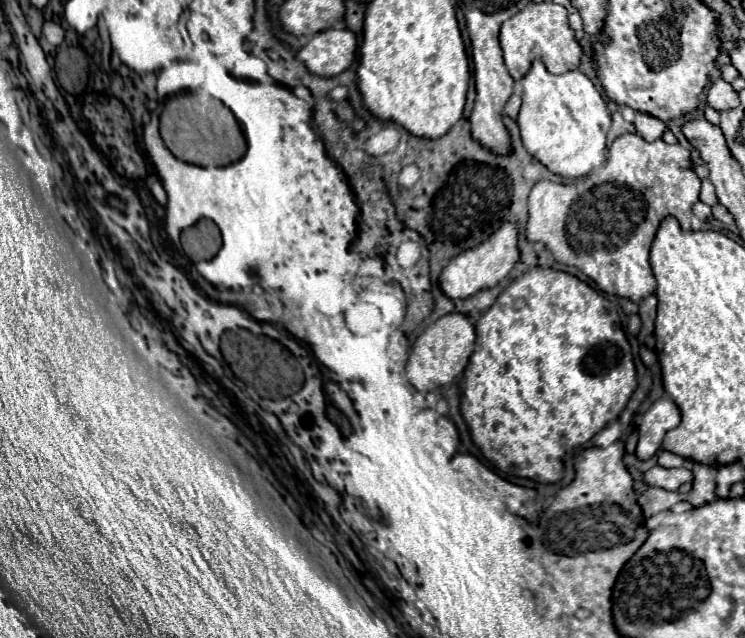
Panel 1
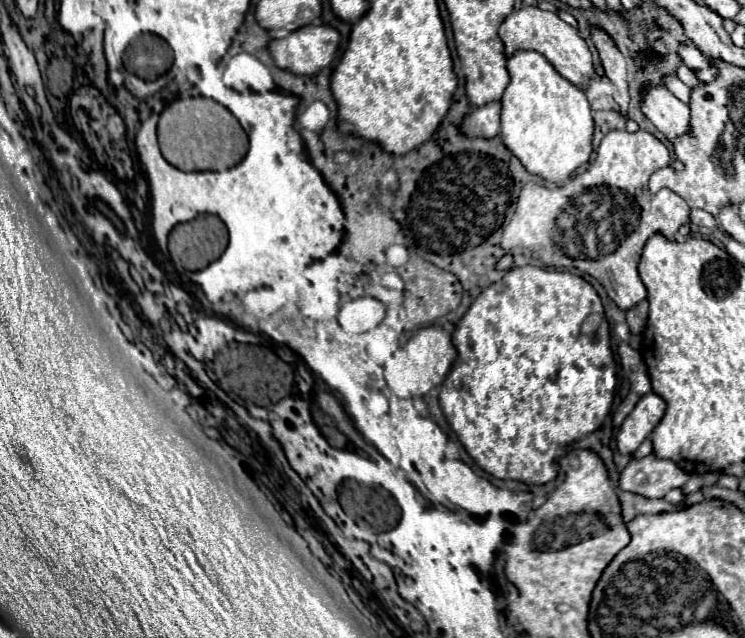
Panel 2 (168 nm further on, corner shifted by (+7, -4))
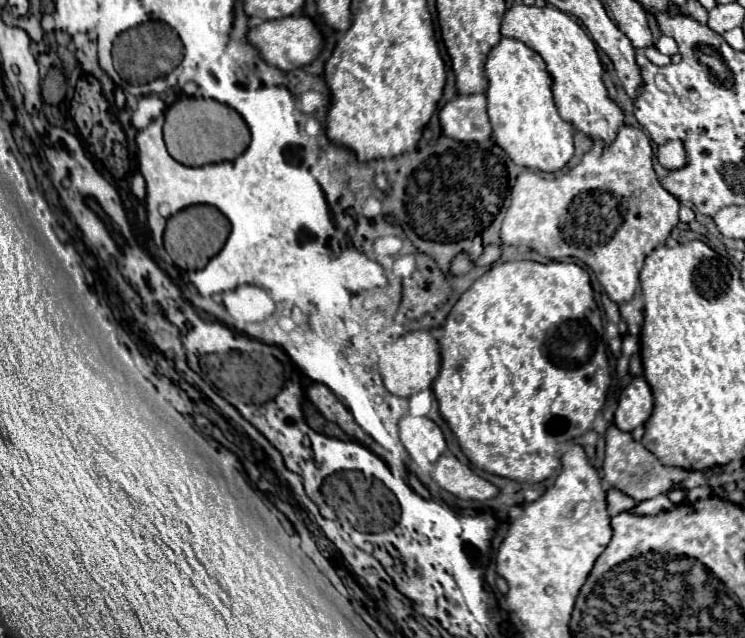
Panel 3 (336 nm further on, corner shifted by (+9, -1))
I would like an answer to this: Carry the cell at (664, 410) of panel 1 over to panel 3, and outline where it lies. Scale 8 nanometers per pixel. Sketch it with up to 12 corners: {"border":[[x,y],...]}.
{"border":[[643,376],[623,388],[615,426],[631,432],[653,410],[653,394]]}

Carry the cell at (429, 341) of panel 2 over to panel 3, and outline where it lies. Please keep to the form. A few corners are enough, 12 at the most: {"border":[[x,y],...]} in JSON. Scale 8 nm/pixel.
{"border":[[413,330],[379,356],[385,388],[409,398],[439,374],[439,342]]}

